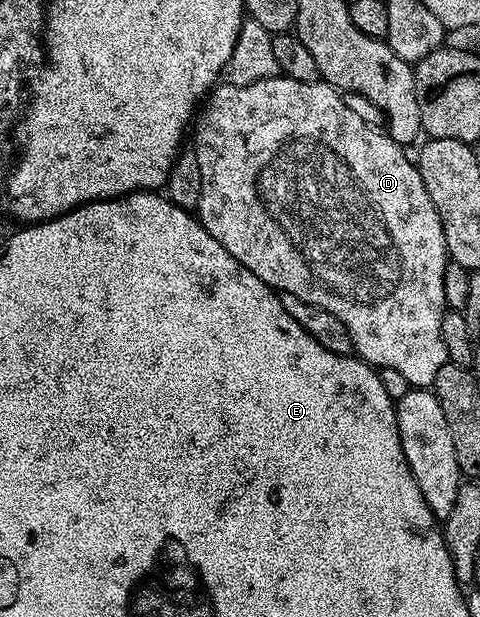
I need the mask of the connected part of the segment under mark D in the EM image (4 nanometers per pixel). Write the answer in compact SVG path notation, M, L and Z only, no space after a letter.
M278 76L246 86L218 85L208 95L192 127L191 149L199 160L199 172L203 175L203 196L199 196L195 214L201 226L207 228L207 232L211 232L219 244L223 244L225 251L235 256L243 268L255 272L259 280L276 288L281 294L299 296L299 300L327 308L331 316L339 316L339 320L343 320L347 326L356 357L361 361L374 368L395 368L395 372L400 372L408 380L410 387L429 388L439 368L443 368L443 364L449 361L447 348L443 344L443 316L447 309L443 276L447 273L449 262L443 224L439 220L439 212L435 212L435 204L431 204L431 196L427 196L427 188L423 184L423 176L417 171L417 163L407 160L405 150L394 138L380 129L377 131L375 127L368 126L341 98L344 98L342 91L324 80L300 82Z

